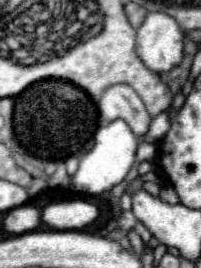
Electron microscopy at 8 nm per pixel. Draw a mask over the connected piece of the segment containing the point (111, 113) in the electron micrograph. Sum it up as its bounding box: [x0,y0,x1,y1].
[99,84,151,136]

